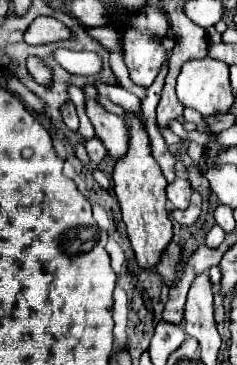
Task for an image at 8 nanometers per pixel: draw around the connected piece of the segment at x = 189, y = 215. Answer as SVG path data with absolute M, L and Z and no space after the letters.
M193 194L193 196L191 196L191 206L189 206L187 210L173 210L173 212L171 212L171 218L173 218L175 222L183 224L183 226L193 226L193 224L197 222L199 214L201 214L201 204L203 204L201 196L199 196L199 194Z

